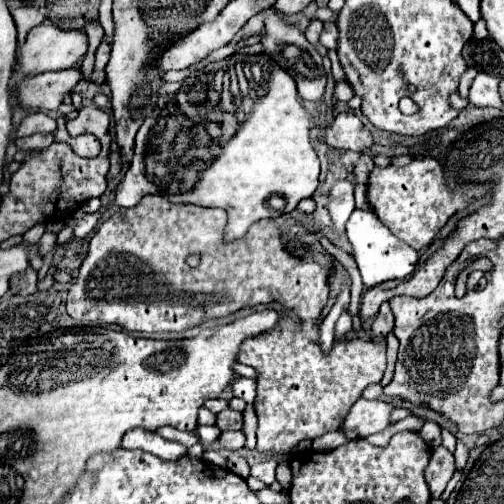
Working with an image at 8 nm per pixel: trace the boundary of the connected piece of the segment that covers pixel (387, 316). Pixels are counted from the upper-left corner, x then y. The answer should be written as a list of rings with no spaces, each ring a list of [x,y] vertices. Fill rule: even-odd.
[[[382,303],[378,315],[374,317],[372,333],[374,333],[374,337],[384,339],[384,337],[392,331],[392,327],[394,327],[394,315],[392,315],[392,311],[390,311],[390,305],[388,305],[388,303]]]

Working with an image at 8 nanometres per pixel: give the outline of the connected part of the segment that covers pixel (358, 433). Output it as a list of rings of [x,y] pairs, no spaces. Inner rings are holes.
[[[360,397],[352,405],[348,419],[344,419],[342,429],[348,433],[350,439],[368,437],[368,435],[384,431],[388,427],[392,411],[394,411],[392,403],[386,403],[386,401],[380,401],[380,399],[368,401],[368,399]]]

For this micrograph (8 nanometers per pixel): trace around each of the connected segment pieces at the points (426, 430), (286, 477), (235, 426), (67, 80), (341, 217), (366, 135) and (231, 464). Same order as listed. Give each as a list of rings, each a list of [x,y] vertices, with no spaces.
[[[424,423],[424,427],[420,429],[420,435],[424,437],[424,441],[428,441],[432,447],[440,445],[442,443],[442,437],[440,437],[440,427],[436,423]]]
[[[278,465],[278,469],[276,469],[276,479],[278,479],[278,483],[284,487],[284,491],[288,491],[290,489],[290,481],[292,481],[292,475],[290,475],[290,467],[288,465]]]
[[[224,409],[217,414],[216,425],[223,432],[227,430],[238,431],[243,427],[243,414],[232,409]]]
[[[70,67],[64,71],[48,71],[32,77],[24,77],[16,83],[18,97],[22,105],[56,111],[64,97],[72,93],[72,89],[82,79],[80,67]]]
[[[336,179],[328,195],[328,211],[334,235],[346,233],[346,219],[354,211],[354,185],[346,179]]]
[[[352,111],[336,115],[330,129],[326,129],[326,133],[324,133],[324,141],[332,147],[350,149],[350,151],[358,151],[358,153],[362,153],[364,149],[374,145],[372,133],[368,131],[368,127],[364,123],[360,123],[360,119]]]
[[[236,453],[228,457],[227,469],[243,479],[247,479],[250,475],[250,467],[248,467],[246,459]]]

